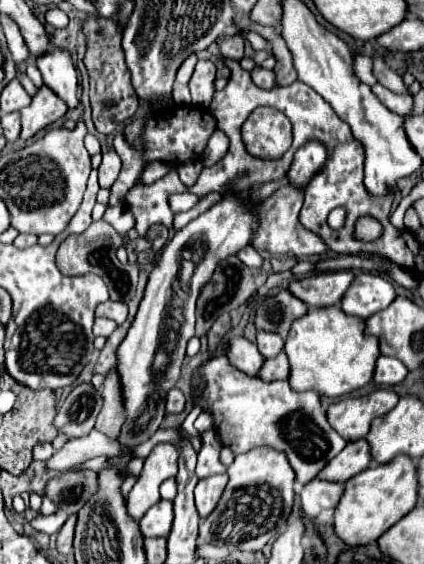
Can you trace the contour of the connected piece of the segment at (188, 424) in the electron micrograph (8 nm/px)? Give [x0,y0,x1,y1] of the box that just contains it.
[182,406,202,439]

